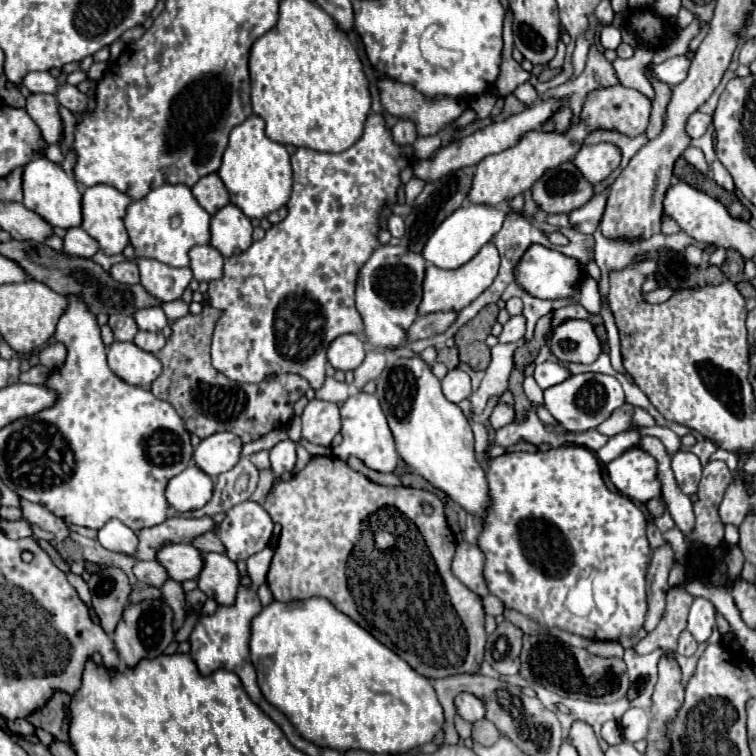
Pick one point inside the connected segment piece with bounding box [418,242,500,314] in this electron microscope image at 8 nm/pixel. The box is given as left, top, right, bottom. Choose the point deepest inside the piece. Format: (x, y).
(444, 290)

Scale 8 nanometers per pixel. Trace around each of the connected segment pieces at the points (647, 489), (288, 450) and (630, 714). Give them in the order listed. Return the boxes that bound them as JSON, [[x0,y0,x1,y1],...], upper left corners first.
[[608,448,660,502],[270,440,296,474],[620,708,650,742]]

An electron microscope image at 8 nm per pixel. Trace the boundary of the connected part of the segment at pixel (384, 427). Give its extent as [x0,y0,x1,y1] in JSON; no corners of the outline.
[334,392,398,472]

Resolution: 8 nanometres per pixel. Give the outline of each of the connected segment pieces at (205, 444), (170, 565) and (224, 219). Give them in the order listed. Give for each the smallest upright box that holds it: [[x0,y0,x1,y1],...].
[[194,432,242,478],[156,544,204,582],[210,204,252,256]]

